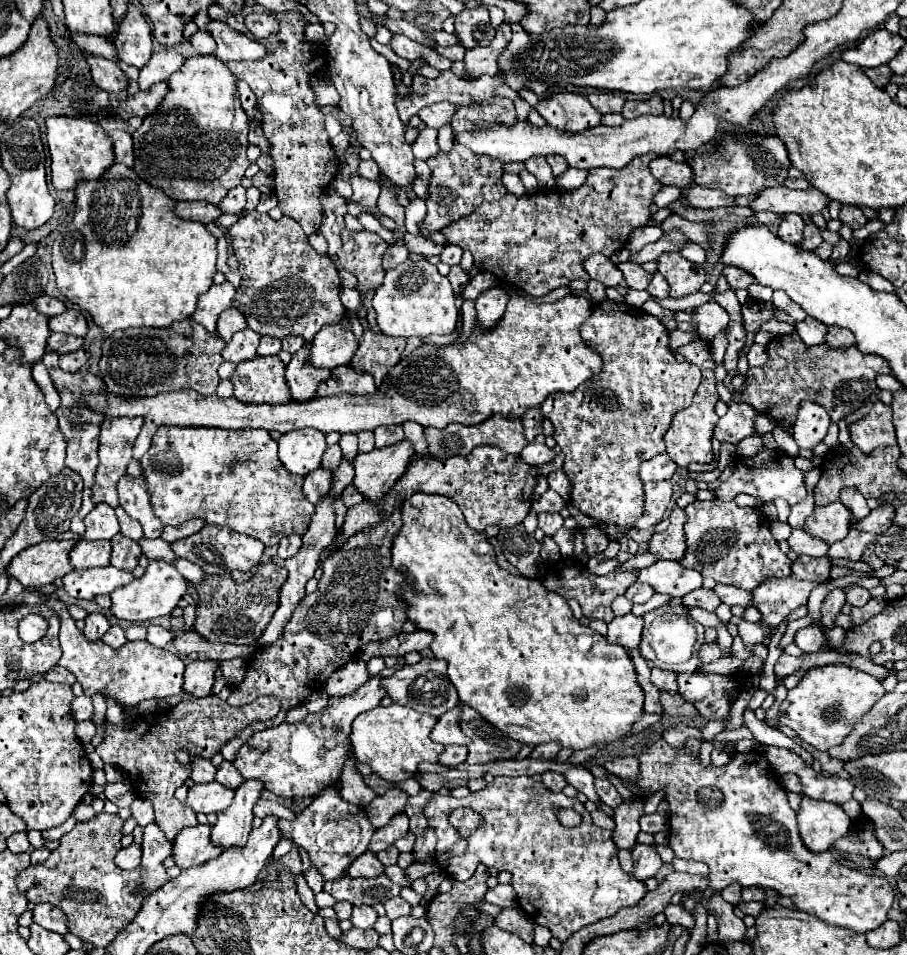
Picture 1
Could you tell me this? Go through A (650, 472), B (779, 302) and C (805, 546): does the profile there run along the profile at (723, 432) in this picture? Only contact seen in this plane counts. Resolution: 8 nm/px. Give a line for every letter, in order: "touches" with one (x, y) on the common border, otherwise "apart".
A: apart
B: apart
C: apart

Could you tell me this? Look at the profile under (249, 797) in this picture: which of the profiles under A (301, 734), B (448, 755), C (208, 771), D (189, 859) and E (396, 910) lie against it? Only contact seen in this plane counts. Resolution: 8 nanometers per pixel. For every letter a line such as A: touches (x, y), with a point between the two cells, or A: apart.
A: touches (257, 778)
B: apart
C: apart
D: touches (213, 841)
E: apart

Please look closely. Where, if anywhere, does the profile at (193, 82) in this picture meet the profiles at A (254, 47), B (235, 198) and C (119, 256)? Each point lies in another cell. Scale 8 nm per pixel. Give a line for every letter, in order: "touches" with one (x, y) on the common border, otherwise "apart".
A: touches (219, 58)
B: touches (227, 193)
C: touches (151, 185)

